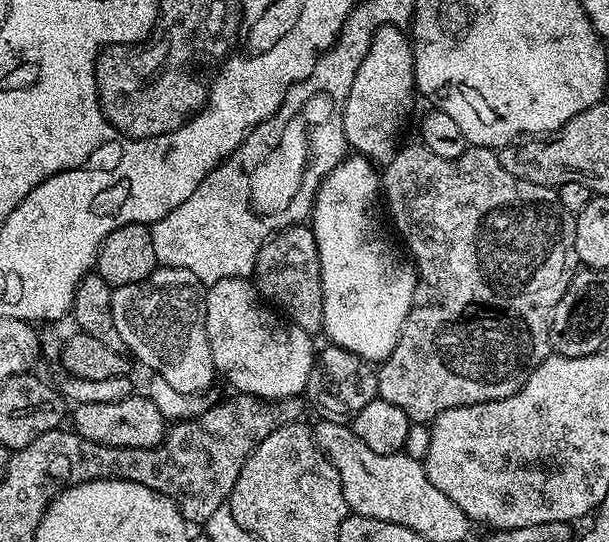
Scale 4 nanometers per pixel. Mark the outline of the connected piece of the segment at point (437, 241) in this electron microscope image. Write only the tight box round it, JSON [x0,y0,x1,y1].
[376,144,579,424]

